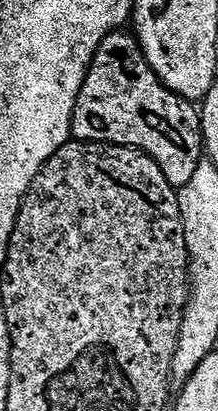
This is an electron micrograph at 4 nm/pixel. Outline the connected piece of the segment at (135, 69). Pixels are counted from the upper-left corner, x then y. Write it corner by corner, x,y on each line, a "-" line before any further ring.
127,30
109,33
90,57
87,74
71,109
71,135
79,142
140,148
157,162
161,174
178,190
190,185
201,159
200,149
198,152
187,148
184,101
170,92
151,69
138,39
130,31
123,31

